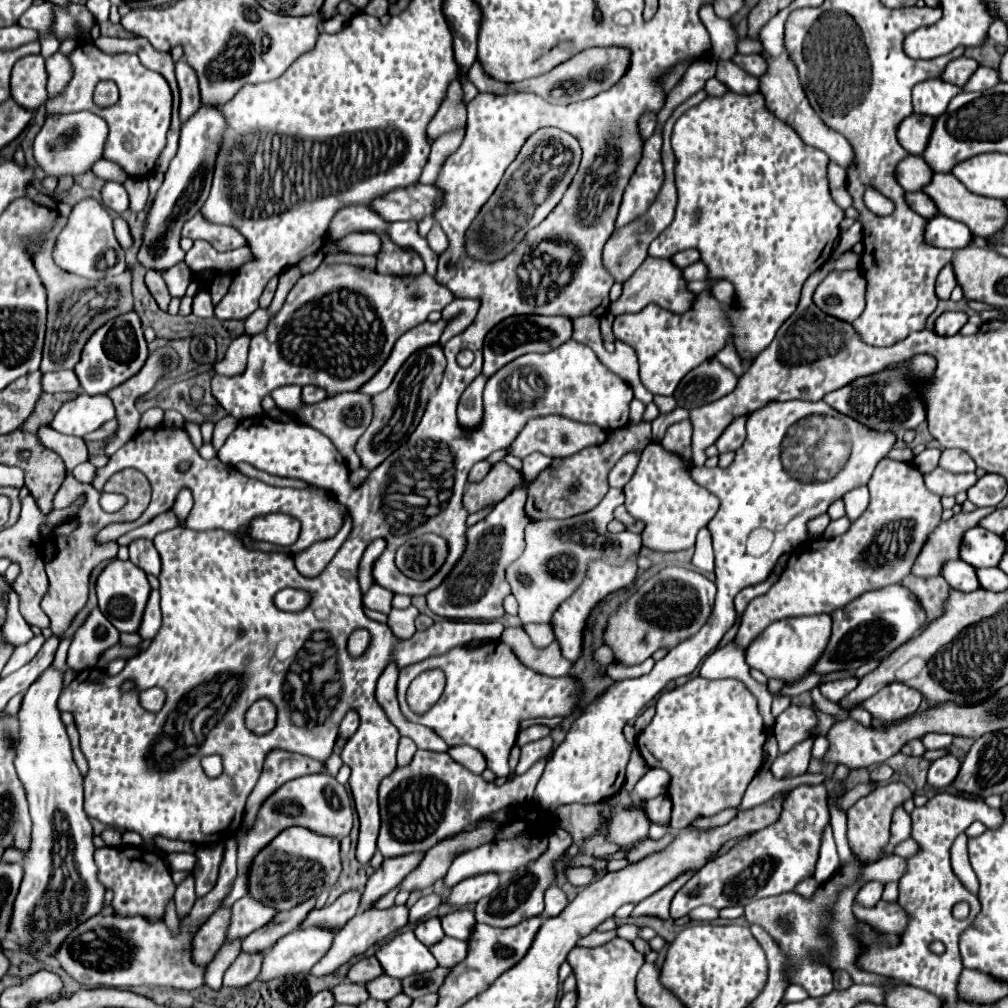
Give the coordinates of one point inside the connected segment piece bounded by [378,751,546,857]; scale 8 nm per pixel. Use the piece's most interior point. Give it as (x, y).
(431, 798)

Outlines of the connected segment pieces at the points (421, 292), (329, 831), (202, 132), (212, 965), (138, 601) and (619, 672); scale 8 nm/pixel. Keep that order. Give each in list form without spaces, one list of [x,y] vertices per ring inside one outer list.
[[[320,265],[314,273],[302,275],[286,297],[280,313],[270,321],[264,333],[252,337],[248,365],[240,377],[214,375],[212,397],[228,415],[242,421],[262,413],[262,399],[282,385],[316,385],[324,387],[328,395],[344,391],[358,391],[388,359],[396,339],[408,329],[426,321],[432,311],[442,311],[454,301],[452,291],[438,285],[430,275],[420,277],[392,277],[380,275],[370,269],[358,269],[354,265]]]
[[[316,773],[316,775],[304,775],[298,779],[292,779],[284,783],[274,795],[270,795],[264,805],[258,811],[258,819],[252,829],[244,829],[238,835],[238,877],[232,883],[232,891],[224,897],[220,907],[230,907],[240,897],[248,895],[248,863],[284,829],[292,825],[306,827],[318,835],[328,835],[336,839],[344,839],[350,835],[354,823],[354,809],[352,799],[344,785],[340,785],[332,775]]]
[[[206,103],[200,105],[196,115],[192,115],[188,121],[182,123],[180,133],[180,145],[176,157],[170,161],[170,167],[166,171],[166,179],[156,193],[152,207],[146,215],[146,231],[144,231],[144,245],[138,253],[138,263],[142,263],[146,269],[168,269],[180,261],[184,261],[184,251],[180,249],[180,229],[184,221],[194,217],[204,201],[208,199],[212,175],[216,167],[216,157],[222,145],[222,137],[226,133],[226,119],[222,115],[220,107],[208,107]]]
[[[234,941],[234,943],[228,943],[224,945],[216,957],[206,965],[206,973],[204,973],[204,985],[218,991],[220,989],[220,979],[224,975],[224,971],[230,967],[230,963],[238,957],[240,953],[240,941]]]
[[[112,559],[104,571],[100,573],[96,581],[96,593],[98,593],[98,607],[108,617],[108,621],[118,629],[126,633],[134,633],[140,627],[142,613],[150,595],[150,583],[146,579],[146,573],[136,567],[132,561]]]
[[[646,659],[644,663],[640,665],[632,665],[632,667],[626,667],[626,665],[620,665],[620,663],[612,663],[606,667],[606,675],[612,677],[614,681],[620,681],[620,679],[634,679],[634,677],[640,677],[644,673],[650,673],[652,667],[654,667],[654,659]]]

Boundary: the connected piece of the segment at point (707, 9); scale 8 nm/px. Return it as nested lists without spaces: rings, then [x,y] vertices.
[[[704,5],[699,10],[699,17],[708,27],[710,33],[710,41],[712,41],[712,49],[714,49],[714,59],[732,59],[738,49],[738,31],[736,25],[732,25],[730,19],[720,19],[712,5]]]

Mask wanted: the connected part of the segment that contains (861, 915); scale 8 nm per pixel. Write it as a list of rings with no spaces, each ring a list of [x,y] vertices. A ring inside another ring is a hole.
[[[880,901],[872,909],[854,905],[854,915],[862,923],[870,925],[872,929],[878,929],[878,931],[884,931],[884,933],[894,933],[894,935],[902,935],[908,921],[910,921],[910,915],[898,903],[890,905],[890,903],[884,903],[884,901]]]

